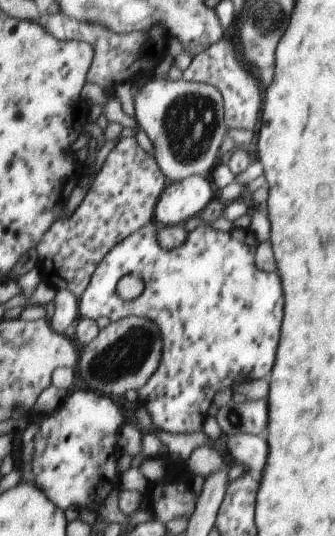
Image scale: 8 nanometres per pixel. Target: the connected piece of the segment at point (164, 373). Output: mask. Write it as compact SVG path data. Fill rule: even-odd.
M152 222L108 254L94 274L91 286L80 298L80 313L82 318L108 317L112 322L132 316L155 320L163 331L164 361L151 382L139 389L141 404L149 410L156 429L175 434L203 432L206 419L215 409L216 394L226 387L232 388L234 383L246 379L256 381L270 375L284 315L282 281L276 271L256 269L254 249L246 243L246 230L234 228L223 232L210 225L200 225L190 233L186 245L171 250L160 243L160 230L161 225ZM134 274L144 277L147 288L138 299L126 301L118 285L126 275Z

